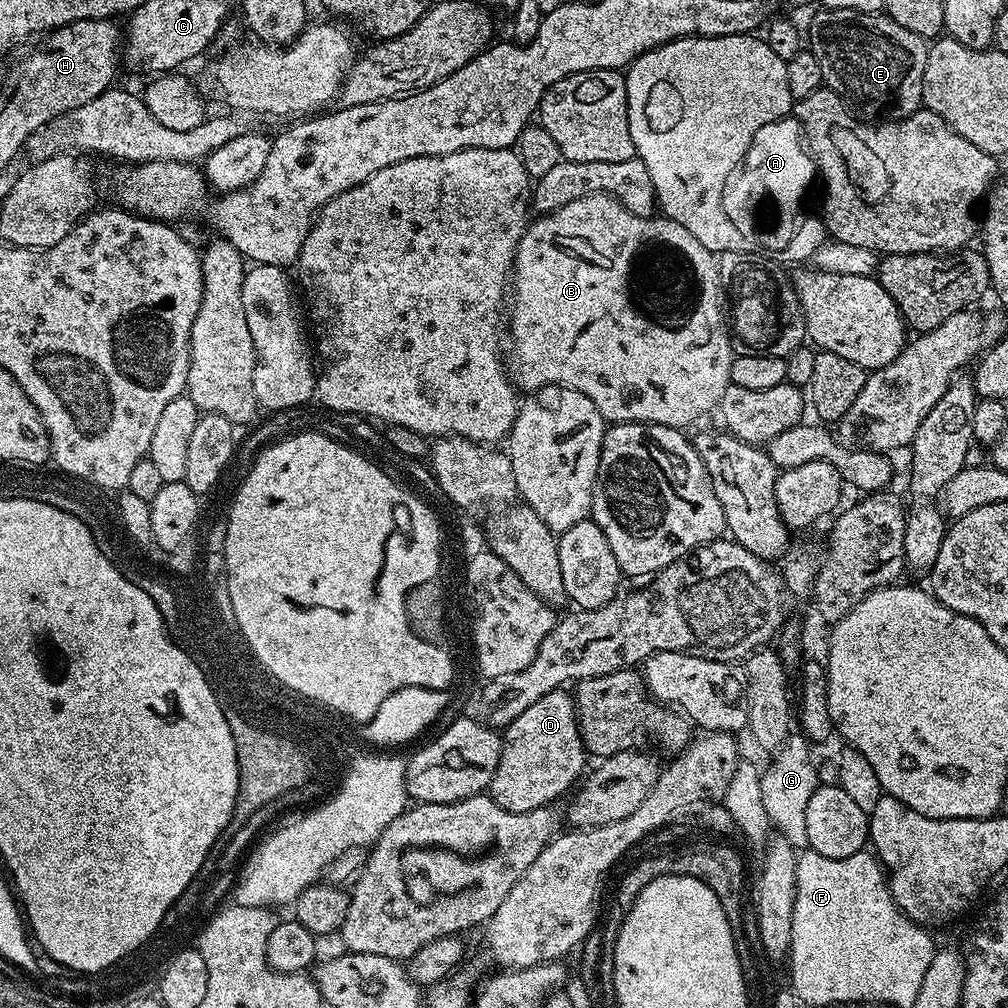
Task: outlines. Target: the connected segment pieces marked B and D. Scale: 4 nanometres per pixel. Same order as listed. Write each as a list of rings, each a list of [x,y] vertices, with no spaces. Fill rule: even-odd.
[[[595,192],[592,196],[583,196],[574,202],[570,202],[565,208],[559,208],[557,212],[537,215],[535,219],[529,223],[528,228],[524,231],[516,247],[516,263],[514,265],[514,275],[510,281],[510,288],[512,291],[510,296],[510,332],[512,328],[510,375],[517,389],[524,391],[525,388],[525,393],[531,394],[535,392],[537,388],[544,388],[547,384],[560,384],[563,388],[578,390],[582,394],[586,394],[586,398],[590,398],[590,402],[594,402],[594,406],[598,406],[598,410],[604,415],[605,421],[618,424],[664,424],[667,428],[684,430],[687,429],[687,424],[694,423],[699,416],[706,415],[711,408],[713,411],[713,409],[719,405],[722,394],[728,389],[728,385],[732,383],[732,379],[730,378],[730,366],[732,365],[732,357],[734,355],[734,340],[730,335],[729,325],[726,323],[726,300],[722,295],[720,265],[718,263],[717,253],[706,250],[706,246],[702,246],[702,242],[698,242],[698,238],[694,238],[694,234],[690,234],[690,230],[686,230],[686,226],[678,226],[678,222],[668,219],[668,217],[663,214],[639,216],[630,210],[626,210],[626,206],[622,206],[622,202],[618,202],[613,196],[603,196],[601,192]]]
[[[557,690],[538,698],[534,706],[522,710],[502,732],[498,770],[490,785],[490,795],[494,803],[502,810],[511,812],[529,812],[535,808],[547,808],[557,803],[556,799],[585,775],[584,756],[586,749],[580,737],[580,727],[576,721],[576,701],[564,690]]]

